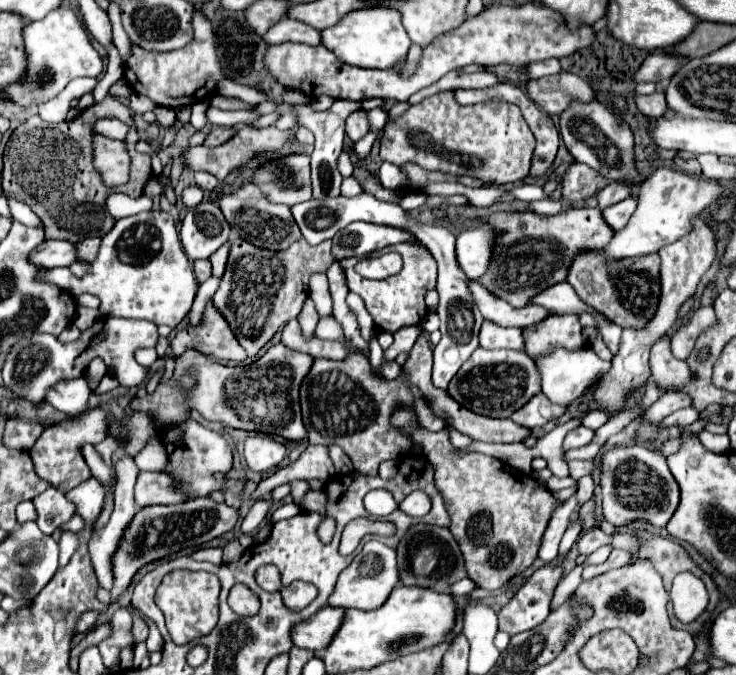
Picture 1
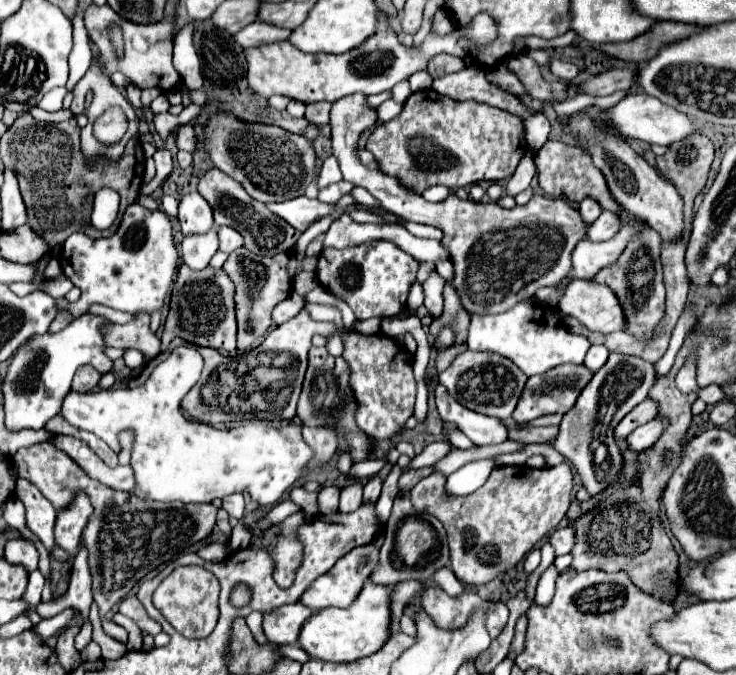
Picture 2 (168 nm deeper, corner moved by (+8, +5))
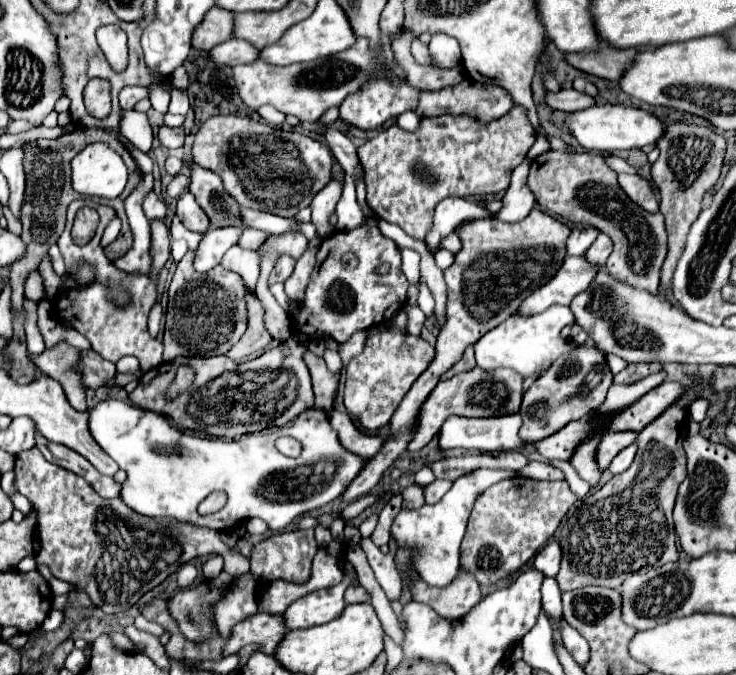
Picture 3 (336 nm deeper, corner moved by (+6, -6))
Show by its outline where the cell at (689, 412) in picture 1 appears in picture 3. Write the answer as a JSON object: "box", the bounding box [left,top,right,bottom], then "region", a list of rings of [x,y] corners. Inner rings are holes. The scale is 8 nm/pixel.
{"box":[610,444,638,474],"region":[[[630,444],[628,448],[624,448],[624,450],[612,460],[610,472],[612,472],[612,474],[620,474],[620,472],[628,470],[630,464],[632,464],[632,460],[634,460],[634,456],[636,456],[636,452],[638,452],[638,444]]]}

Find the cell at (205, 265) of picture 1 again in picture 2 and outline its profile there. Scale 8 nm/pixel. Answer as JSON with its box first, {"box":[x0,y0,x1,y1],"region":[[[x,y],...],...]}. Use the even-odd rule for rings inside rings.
{"box":[182,225,218,269],"region":[[[214,225],[204,235],[188,235],[182,239],[182,261],[190,269],[204,269],[208,267],[210,259],[218,251],[218,225]]]}

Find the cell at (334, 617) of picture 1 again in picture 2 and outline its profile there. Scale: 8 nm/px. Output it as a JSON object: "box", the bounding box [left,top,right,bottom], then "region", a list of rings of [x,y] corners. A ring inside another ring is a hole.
{"box":[262,603,312,645],"region":[[[300,603],[282,605],[278,609],[272,609],[270,613],[264,613],[262,631],[270,643],[276,643],[276,645],[296,643],[300,629],[310,615],[312,611]]]}

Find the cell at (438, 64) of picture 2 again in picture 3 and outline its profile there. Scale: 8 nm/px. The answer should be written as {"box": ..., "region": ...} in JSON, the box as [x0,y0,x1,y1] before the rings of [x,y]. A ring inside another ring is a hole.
{"box":[412,38,432,66],"region":[[[418,38],[412,42],[412,56],[416,58],[418,64],[426,64],[426,66],[432,66],[432,56],[430,56],[430,50],[426,44],[422,44]]]}

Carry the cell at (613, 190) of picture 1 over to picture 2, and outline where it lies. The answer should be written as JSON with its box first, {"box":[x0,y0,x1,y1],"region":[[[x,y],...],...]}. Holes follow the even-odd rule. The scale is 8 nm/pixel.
{"box":[580,199,600,227],"region":[[[584,199],[582,203],[580,203],[580,215],[582,215],[582,219],[584,219],[584,223],[590,227],[598,217],[600,217],[600,205],[598,205],[598,201],[594,201],[594,199]]]}

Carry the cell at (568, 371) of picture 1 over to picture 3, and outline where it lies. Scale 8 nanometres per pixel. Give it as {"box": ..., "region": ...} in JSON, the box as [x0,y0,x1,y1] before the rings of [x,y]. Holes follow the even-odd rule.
{"box":[476,306,574,378],"region":[[[554,306],[548,308],[542,314],[534,316],[522,316],[514,314],[508,320],[504,320],[498,328],[486,332],[476,344],[476,364],[484,370],[494,370],[494,368],[512,368],[516,370],[522,378],[528,378],[536,372],[544,372],[554,364],[562,354],[570,352],[572,346],[560,336],[560,330],[568,324],[574,322],[574,314],[570,312],[568,306]]]}

